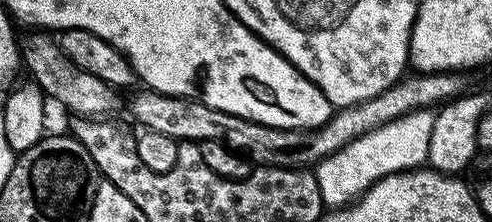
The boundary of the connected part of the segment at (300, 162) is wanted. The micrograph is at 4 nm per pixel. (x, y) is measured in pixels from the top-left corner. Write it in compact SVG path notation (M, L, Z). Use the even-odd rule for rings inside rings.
M445 70L440 74L415 72L412 75L412 78L400 78L398 82L385 88L385 92L361 104L336 109L327 123L315 126L311 130L286 130L266 126L248 118L233 116L229 112L221 112L217 108L209 108L209 104L205 104L198 97L178 98L146 88L134 91L136 94L131 98L131 114L140 122L143 130L162 132L178 143L220 142L236 154L242 154L256 167L276 166L290 170L305 170L318 166L321 160L333 156L333 152L357 140L357 136L365 136L365 132L373 132L373 128L389 124L389 120L397 120L414 110L430 110L440 104L446 104L460 97L468 89L466 80L462 78L464 75L459 72Z

